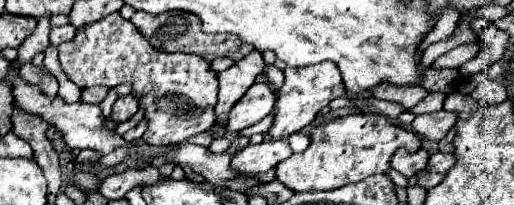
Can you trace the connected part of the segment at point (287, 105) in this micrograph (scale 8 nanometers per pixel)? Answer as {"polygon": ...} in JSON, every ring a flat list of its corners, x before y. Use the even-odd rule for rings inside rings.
{"polygon":[[320,62,316,66,306,66,306,68,286,68,284,70,284,86,278,92,278,100,276,100,276,118,274,118,274,126,268,130,268,134,272,138,286,138,294,132,298,132,300,128,304,128,306,124,310,124,316,114,330,104,330,100,344,96,346,88,340,76,338,66,334,66,334,62]]}

